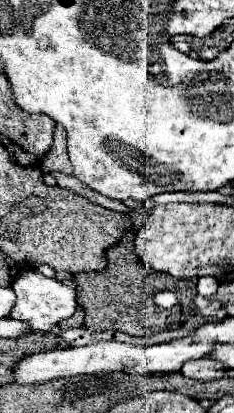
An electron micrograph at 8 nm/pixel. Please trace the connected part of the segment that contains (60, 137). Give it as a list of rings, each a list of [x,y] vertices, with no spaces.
[[[61,125],[55,127],[55,137],[53,137],[53,147],[49,149],[49,153],[43,157],[41,161],[41,171],[43,173],[65,173],[71,175],[73,167],[67,159],[67,135],[65,129]]]

